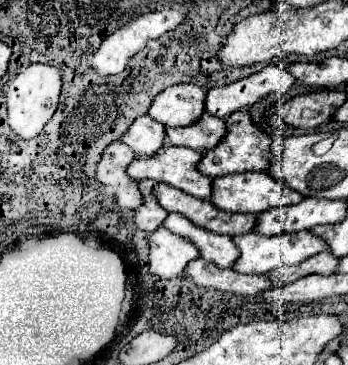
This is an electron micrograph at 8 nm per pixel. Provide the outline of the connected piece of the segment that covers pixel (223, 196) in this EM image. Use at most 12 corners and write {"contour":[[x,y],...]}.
{"contour":[[268,172],[214,178],[212,202],[260,214],[304,196]]}

